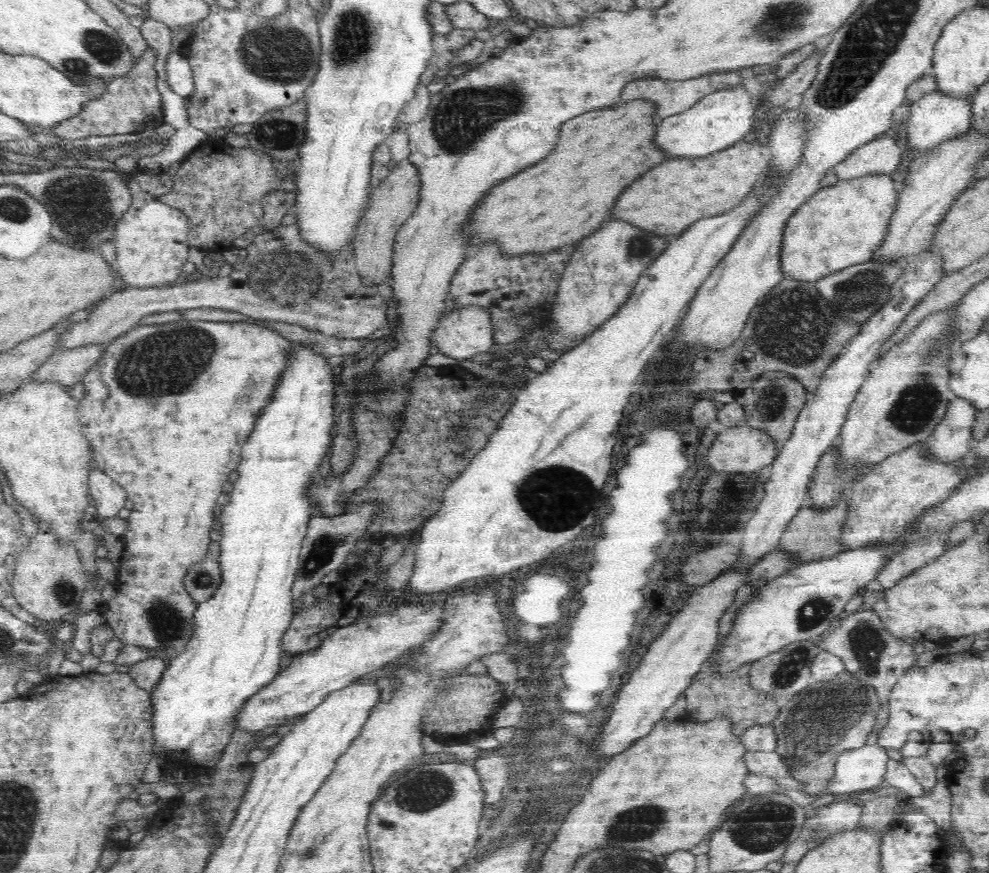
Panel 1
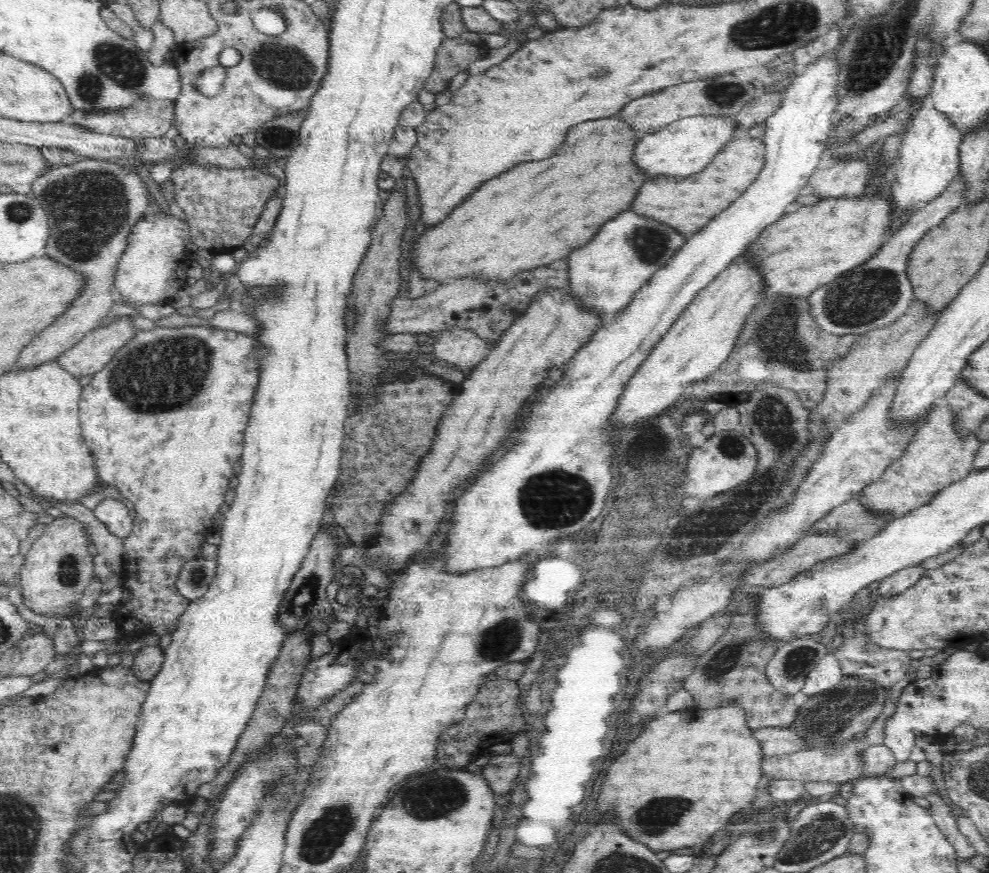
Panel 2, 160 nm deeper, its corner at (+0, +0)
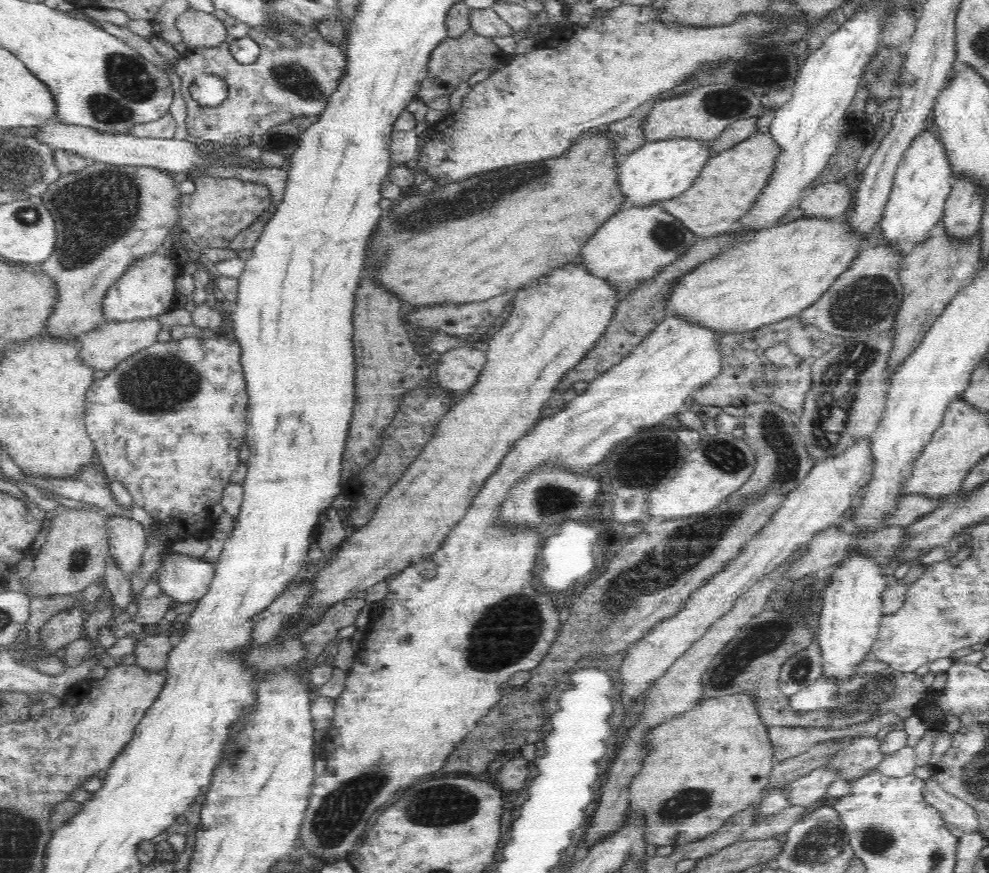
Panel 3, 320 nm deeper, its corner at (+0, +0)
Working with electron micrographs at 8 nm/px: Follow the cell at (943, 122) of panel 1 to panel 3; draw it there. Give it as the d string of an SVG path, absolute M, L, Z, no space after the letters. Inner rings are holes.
M929 131L920 132L914 138L914 142L910 144L910 148L904 153L895 172L883 217L879 222L884 242L893 246L903 247L905 252L908 249L918 247L922 242L926 242L930 238L930 230L936 228L936 224L940 222L940 218L944 214L946 200L948 200L948 196L952 192L953 180L953 172L941 141L938 141L936 136Z

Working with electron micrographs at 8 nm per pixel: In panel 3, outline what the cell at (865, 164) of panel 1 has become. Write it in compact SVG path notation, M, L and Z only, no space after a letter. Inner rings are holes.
M845 181L824 183L806 192L798 203L803 216L843 218L850 212L852 194Z

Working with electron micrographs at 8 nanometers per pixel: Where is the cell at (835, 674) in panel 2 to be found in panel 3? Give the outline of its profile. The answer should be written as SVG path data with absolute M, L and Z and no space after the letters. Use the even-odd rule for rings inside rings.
M823 674L803 691L789 697L789 705L794 712L812 712L812 710L833 708L839 700L835 697L836 686Z

